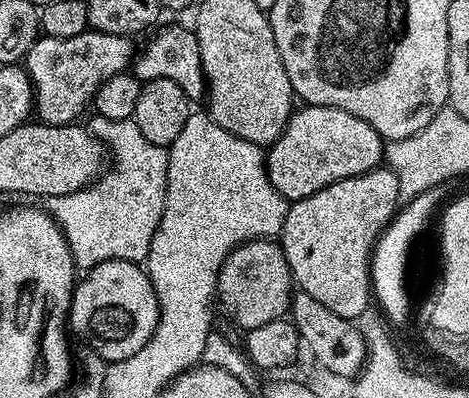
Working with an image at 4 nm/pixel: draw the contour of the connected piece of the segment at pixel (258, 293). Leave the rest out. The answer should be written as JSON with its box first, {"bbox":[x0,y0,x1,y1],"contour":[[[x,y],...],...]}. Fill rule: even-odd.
{"bbox":[216,239,295,331],"contour":[[[273,239],[244,241],[225,257],[217,276],[216,300],[229,312],[229,317],[248,331],[263,327],[263,323],[282,320],[290,312],[291,298],[295,292],[293,272],[289,269],[280,244]]]}

